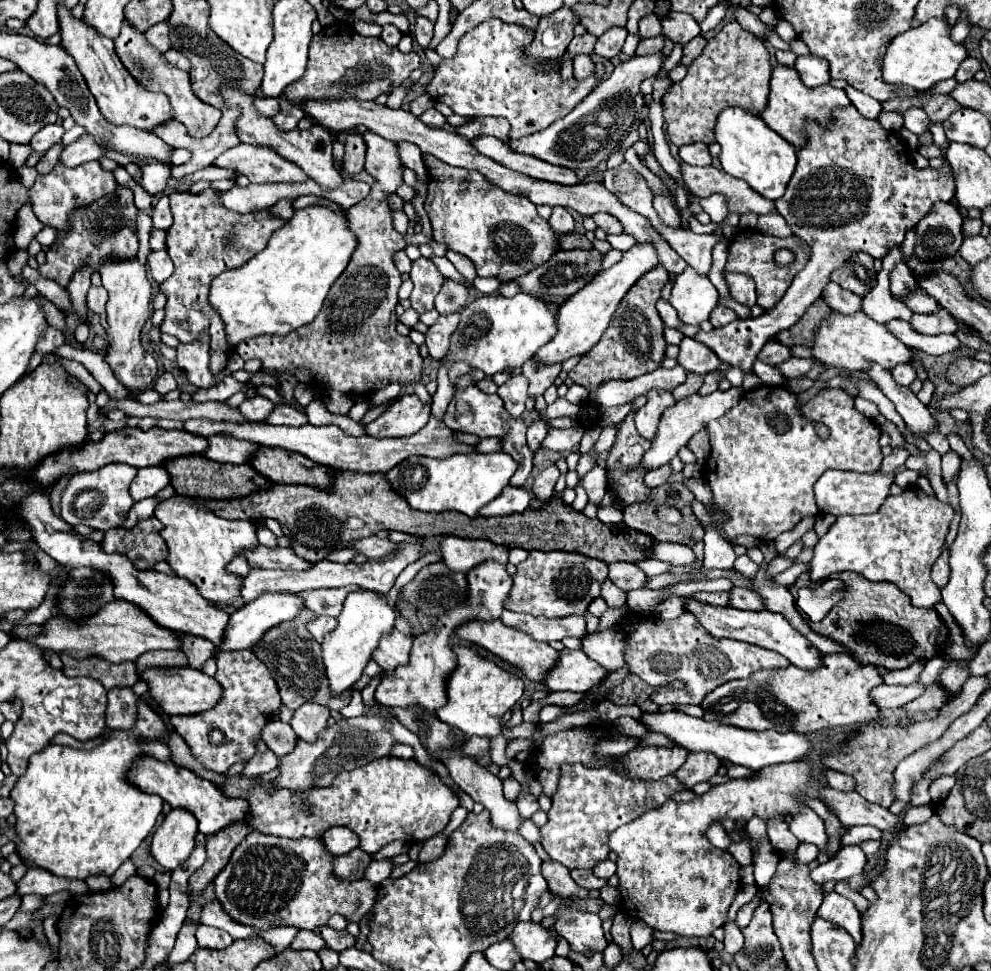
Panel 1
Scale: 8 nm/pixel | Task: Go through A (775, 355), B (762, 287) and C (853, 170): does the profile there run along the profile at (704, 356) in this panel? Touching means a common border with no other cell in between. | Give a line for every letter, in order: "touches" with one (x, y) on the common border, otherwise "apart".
A: apart
B: apart
C: touches (708, 348)

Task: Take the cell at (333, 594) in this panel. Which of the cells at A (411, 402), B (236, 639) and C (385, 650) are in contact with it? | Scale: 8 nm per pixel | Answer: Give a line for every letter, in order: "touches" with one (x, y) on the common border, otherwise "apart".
A: apart
B: touches (301, 598)
C: apart

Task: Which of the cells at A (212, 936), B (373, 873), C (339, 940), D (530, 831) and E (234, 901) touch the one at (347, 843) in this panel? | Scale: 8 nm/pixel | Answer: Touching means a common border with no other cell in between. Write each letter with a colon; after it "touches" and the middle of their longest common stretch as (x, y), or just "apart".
A: apart
B: apart
C: apart
D: apart
E: touches (327, 848)

